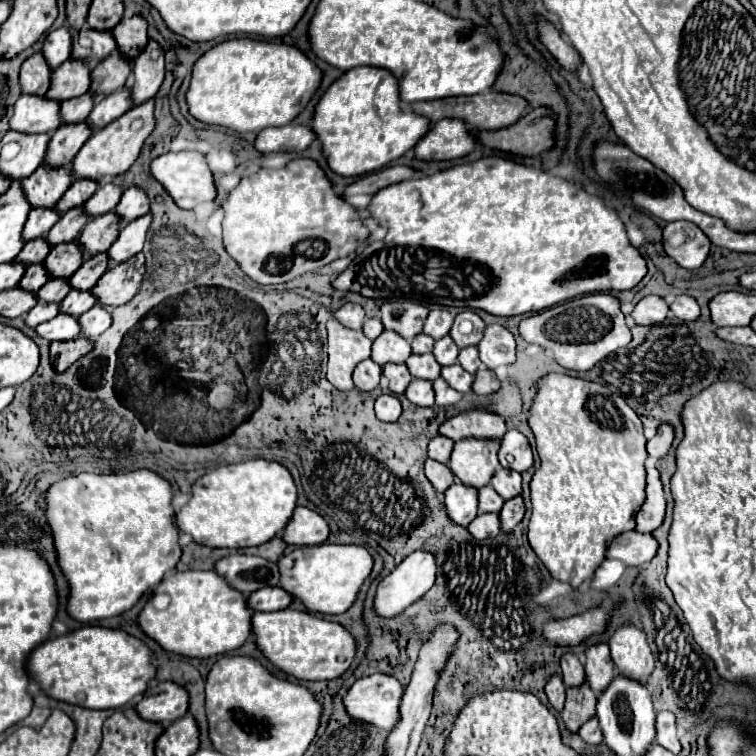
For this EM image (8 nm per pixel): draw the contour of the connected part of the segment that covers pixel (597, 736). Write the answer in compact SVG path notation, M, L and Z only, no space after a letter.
M589 719L581 729L579 729L579 737L587 743L587 745L599 745L603 741L603 735L601 735L601 729L599 729L599 723L597 719Z

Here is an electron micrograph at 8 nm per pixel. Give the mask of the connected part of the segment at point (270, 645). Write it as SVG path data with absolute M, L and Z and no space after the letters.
M283 609L273 613L253 613L251 623L257 647L263 651L263 655L275 667L301 681L337 679L351 667L355 659L357 641L353 639L353 635L341 623L335 623L323 615Z

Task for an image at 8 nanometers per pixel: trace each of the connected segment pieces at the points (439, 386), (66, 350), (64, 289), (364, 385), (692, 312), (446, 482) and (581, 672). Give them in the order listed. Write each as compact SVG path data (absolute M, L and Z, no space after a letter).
M443 377L435 379L433 389L435 389L435 403L441 405L441 407L445 407L445 405L453 405L453 403L457 403L457 401L461 399L461 393L455 391L453 387L449 387L447 381L445 381Z
M87 337L71 339L71 343L51 343L51 363L57 371L65 371L79 357L87 355L93 347L93 341Z
M49 279L49 281L37 291L37 297L43 299L43 301L63 301L69 291L71 291L69 279Z
M371 359L359 363L359 367L355 367L353 371L355 387L361 391L373 391L379 385L379 377L381 377L381 365L373 363Z
M679 295L673 303L671 303L671 313L681 319L681 321L695 321L699 319L699 305L693 297L689 295Z
M435 459L425 461L425 475L433 483L437 493L447 491L455 483L455 475L451 473L451 469L445 463L437 463Z
M573 653L561 657L561 677L567 687L577 687L579 683L585 681L585 669Z

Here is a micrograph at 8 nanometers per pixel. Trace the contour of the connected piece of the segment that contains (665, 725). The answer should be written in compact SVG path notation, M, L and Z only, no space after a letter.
M669 711L657 713L657 743L669 749L673 755L681 753L681 743L675 735L675 715Z

